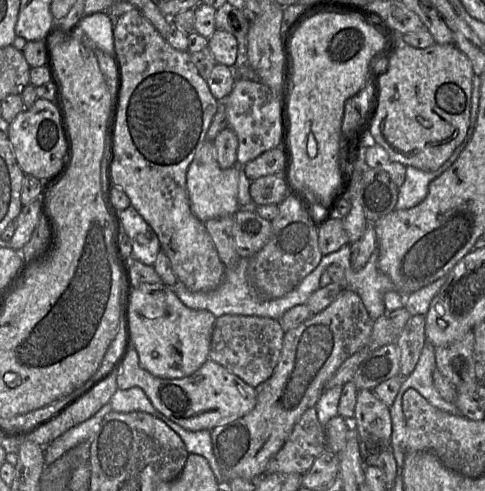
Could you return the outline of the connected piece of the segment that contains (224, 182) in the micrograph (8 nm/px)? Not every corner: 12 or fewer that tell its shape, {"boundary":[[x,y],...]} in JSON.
{"boundary":[[205,140],[186,173],[193,214],[234,216],[239,165],[222,169]]}

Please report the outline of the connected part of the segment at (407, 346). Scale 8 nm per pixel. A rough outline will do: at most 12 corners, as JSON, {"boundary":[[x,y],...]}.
{"boundary":[[424,315],[411,316],[395,342],[399,376],[413,372],[426,344]]}

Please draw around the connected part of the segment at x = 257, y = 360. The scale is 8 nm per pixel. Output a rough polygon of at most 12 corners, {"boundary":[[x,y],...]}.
{"boundary":[[223,315],[209,358],[255,388],[273,374],[280,320]]}

